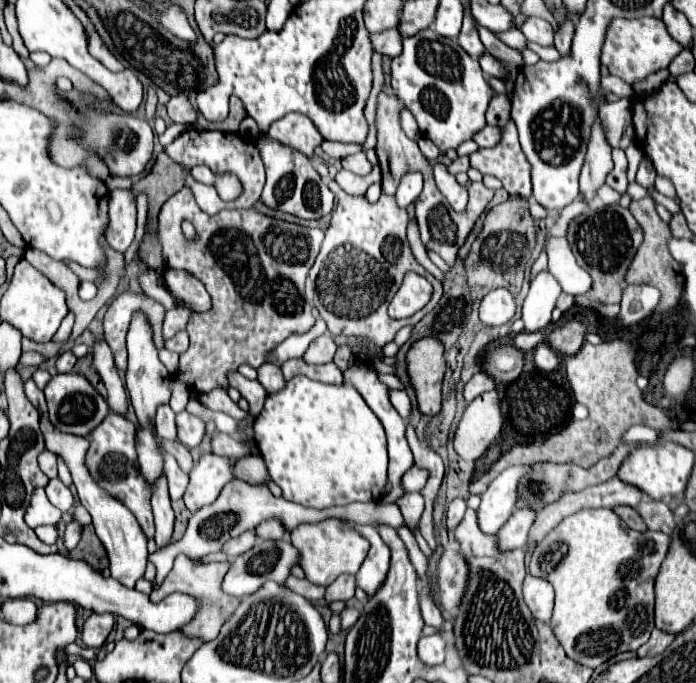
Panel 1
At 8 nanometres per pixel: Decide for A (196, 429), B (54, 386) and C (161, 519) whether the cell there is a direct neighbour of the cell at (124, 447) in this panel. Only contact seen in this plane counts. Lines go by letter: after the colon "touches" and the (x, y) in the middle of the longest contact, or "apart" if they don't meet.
A: apart
B: touches (100, 423)
C: touches (152, 511)

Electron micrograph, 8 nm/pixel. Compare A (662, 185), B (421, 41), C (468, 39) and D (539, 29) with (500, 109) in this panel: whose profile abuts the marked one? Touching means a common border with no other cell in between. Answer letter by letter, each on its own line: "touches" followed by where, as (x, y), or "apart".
A: apart
B: touches (487, 109)
C: apart
D: apart

